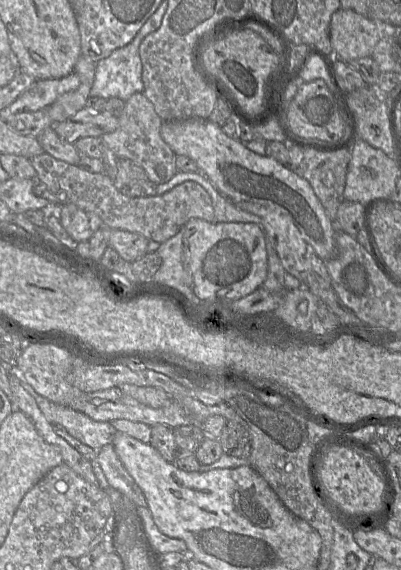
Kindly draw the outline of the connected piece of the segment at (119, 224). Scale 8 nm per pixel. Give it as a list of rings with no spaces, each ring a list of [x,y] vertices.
[[[44,152],[30,159],[37,173],[37,181],[44,183],[52,192],[65,191],[68,202],[80,209],[99,216],[103,226],[111,229],[139,233],[149,240],[164,243],[192,218],[212,223],[214,208],[206,190],[197,182],[185,181],[162,195],[129,197],[116,189],[113,179],[106,173],[92,173],[58,160]]]

